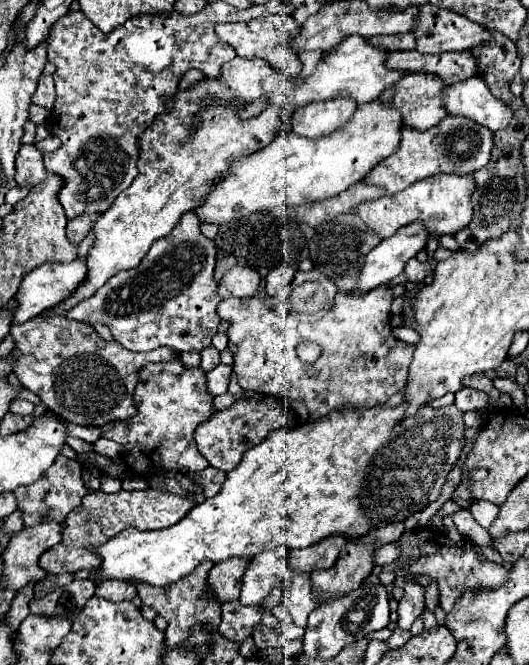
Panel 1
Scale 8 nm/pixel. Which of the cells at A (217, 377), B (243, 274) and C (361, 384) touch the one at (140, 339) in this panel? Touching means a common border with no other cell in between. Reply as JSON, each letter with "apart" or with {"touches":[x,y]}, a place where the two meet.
{"A":"apart","B":{"touches":[218,291]},"C":{"touches":[217,310]}}

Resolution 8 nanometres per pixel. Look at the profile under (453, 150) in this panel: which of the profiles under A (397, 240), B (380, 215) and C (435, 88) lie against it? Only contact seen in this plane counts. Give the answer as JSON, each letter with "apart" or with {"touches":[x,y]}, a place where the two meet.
{"A":"apart","B":{"touches":[428,177]},"C":{"touches":[426,129]}}

